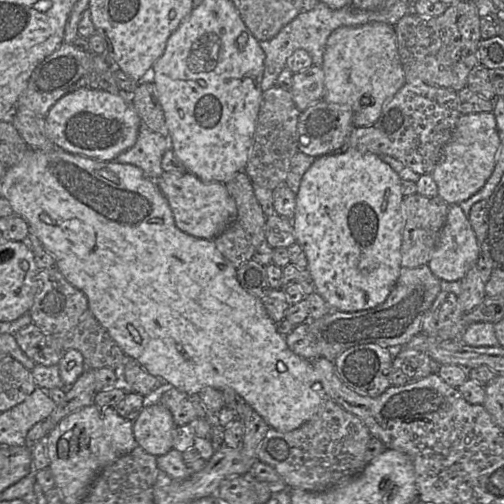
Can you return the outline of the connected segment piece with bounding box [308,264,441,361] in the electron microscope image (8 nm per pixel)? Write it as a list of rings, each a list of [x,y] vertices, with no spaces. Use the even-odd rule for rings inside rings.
[[[428,264],[417,268],[401,268],[398,281],[384,303],[363,311],[332,311],[320,319],[310,320],[309,328],[320,356],[334,361],[345,350],[369,343],[391,350],[404,349],[414,336],[421,333],[423,318],[441,292],[440,281]]]

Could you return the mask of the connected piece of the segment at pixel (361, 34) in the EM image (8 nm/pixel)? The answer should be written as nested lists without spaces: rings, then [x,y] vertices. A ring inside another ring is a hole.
[[[373,21],[360,26],[341,26],[328,37],[323,54],[324,95],[327,102],[350,105],[354,127],[373,125],[384,105],[406,83],[397,49],[394,26]],[[369,97],[370,104],[361,105],[361,98]]]

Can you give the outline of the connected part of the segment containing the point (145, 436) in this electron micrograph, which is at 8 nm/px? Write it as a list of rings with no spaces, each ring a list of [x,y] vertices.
[[[162,404],[145,406],[133,421],[133,435],[141,448],[155,457],[173,448],[176,425],[171,412]]]

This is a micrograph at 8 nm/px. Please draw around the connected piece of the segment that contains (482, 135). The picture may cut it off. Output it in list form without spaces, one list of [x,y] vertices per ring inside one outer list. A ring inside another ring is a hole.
[[[493,112],[460,115],[431,174],[438,187],[438,196],[453,205],[468,200],[481,190],[494,171],[499,147],[500,138]]]

